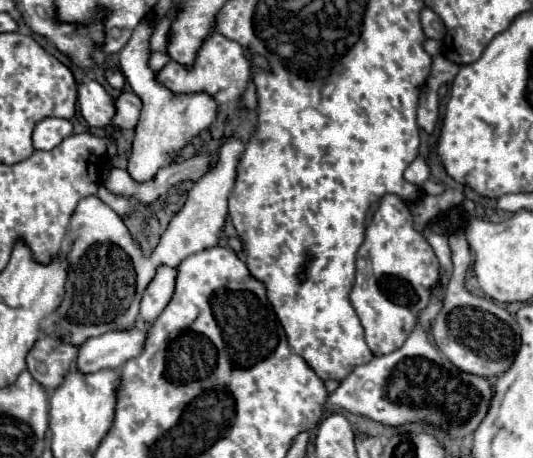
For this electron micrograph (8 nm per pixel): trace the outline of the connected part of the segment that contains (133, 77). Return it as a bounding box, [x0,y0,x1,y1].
[119,18,219,182]

